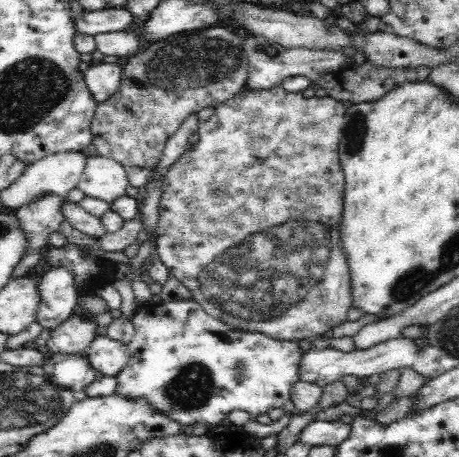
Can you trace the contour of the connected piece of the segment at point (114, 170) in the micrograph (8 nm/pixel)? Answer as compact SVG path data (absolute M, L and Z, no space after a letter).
M94 155L86 158L77 188L84 196L95 197L110 205L126 195L128 185L126 167L112 158Z

